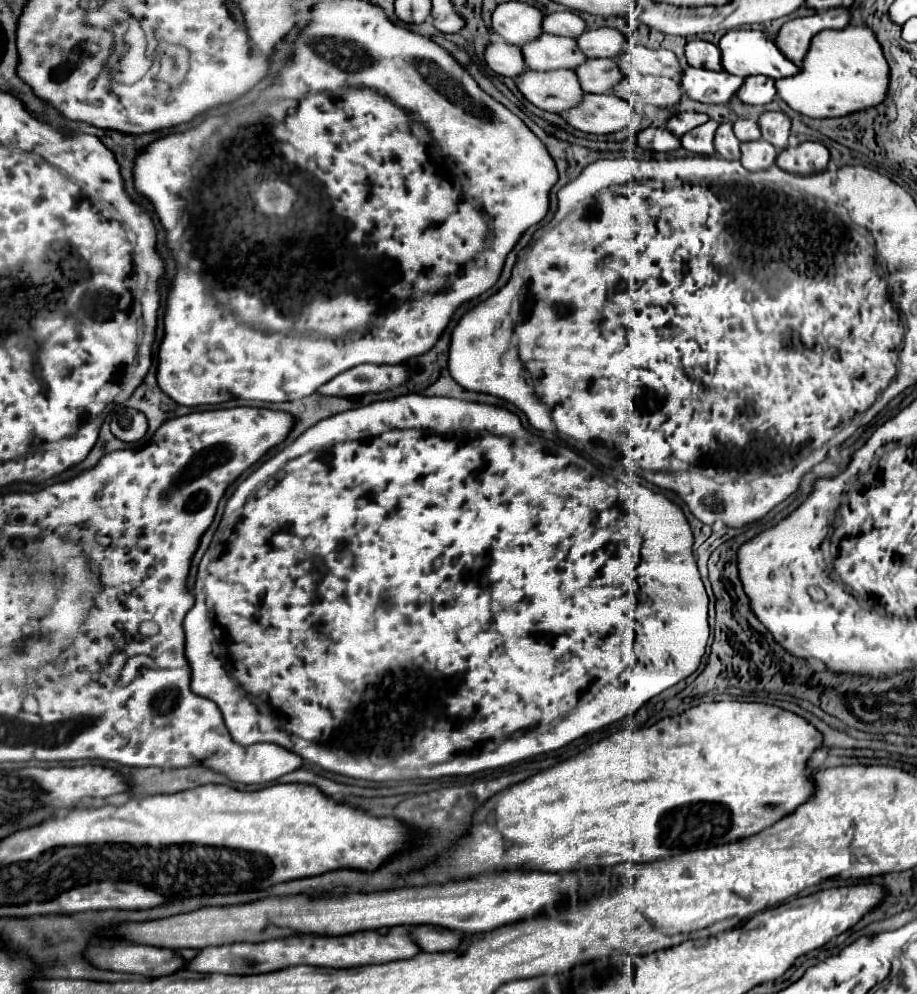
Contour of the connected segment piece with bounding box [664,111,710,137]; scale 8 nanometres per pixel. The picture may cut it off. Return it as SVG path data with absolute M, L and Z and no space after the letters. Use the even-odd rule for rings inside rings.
M686 111L686 113L676 113L672 117L668 117L666 125L676 137L682 137L684 133L688 133L690 129L706 123L710 117L706 113L694 113L694 111Z

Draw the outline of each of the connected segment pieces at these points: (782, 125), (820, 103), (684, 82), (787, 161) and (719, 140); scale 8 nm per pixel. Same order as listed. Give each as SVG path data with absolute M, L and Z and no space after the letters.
M766 111L758 119L762 139L772 143L776 149L784 149L788 145L790 135L790 117L782 111Z
M844 27L838 31L822 31L812 39L810 51L804 57L804 67L794 77L776 81L778 95L798 113L826 119L844 117L854 111L874 107L884 101L888 91L888 63L882 47L868 27Z
M686 67L682 71L680 85L684 93L700 103L720 103L726 105L734 93L742 87L744 79L726 71L710 71Z
M800 143L796 147L786 147L776 163L780 169L800 175L826 171L830 161L830 153L822 143Z
M722 123L714 137L714 147L724 159L740 159L740 141L732 131L732 123Z

